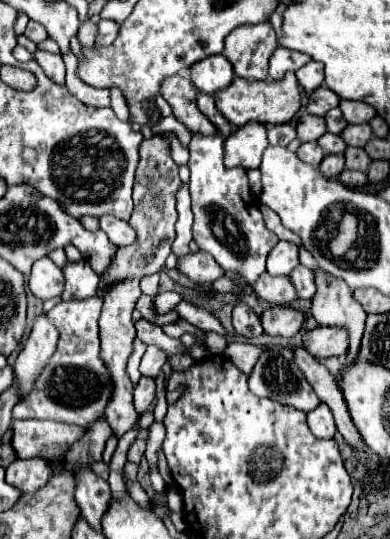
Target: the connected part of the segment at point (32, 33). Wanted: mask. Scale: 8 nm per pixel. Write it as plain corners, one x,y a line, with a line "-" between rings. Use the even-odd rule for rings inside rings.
29,21
27,23
27,29
25,29
25,33
23,33
27,39
31,39
33,43
41,43
41,41
45,41
49,35
47,35
47,31
45,31
45,27
41,27
39,23
33,23
33,21

